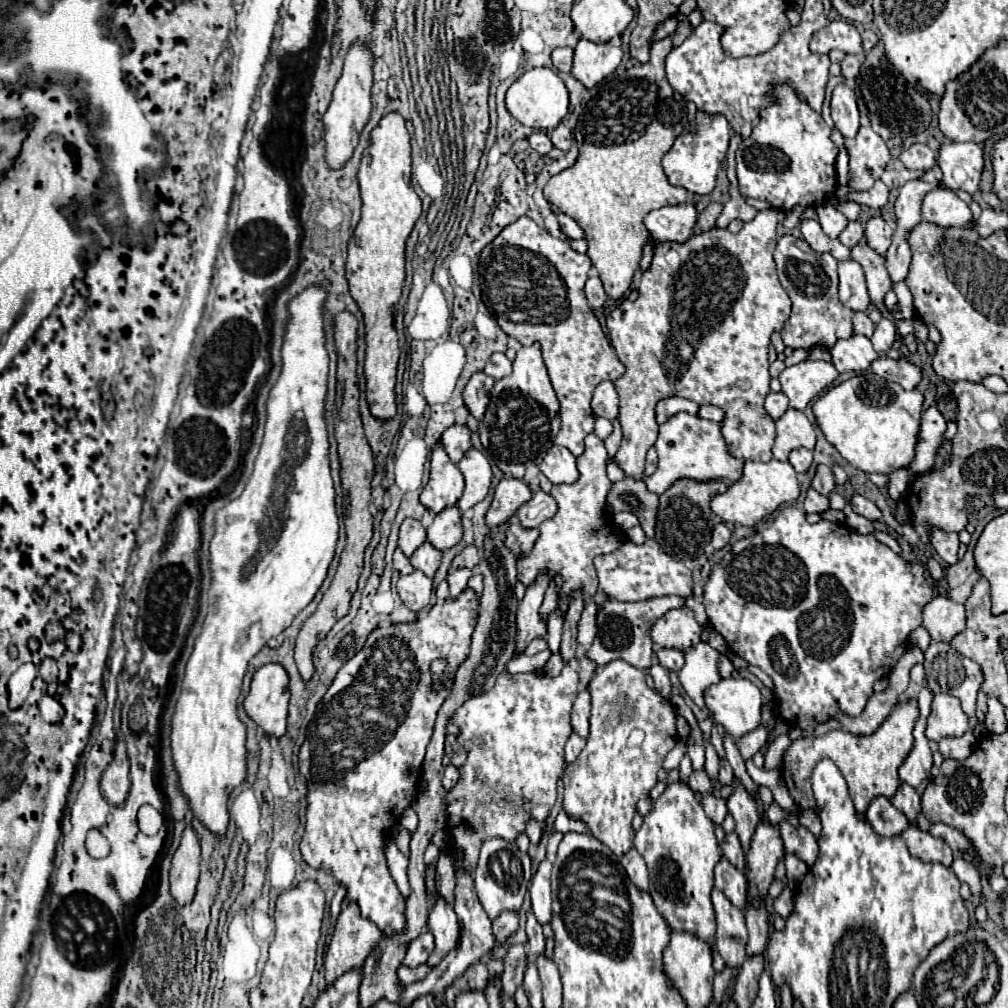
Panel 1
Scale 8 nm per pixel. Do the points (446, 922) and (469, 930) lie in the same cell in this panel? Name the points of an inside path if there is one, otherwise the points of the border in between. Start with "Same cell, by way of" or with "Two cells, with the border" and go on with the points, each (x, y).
Two cells, with the border (431, 967), (437, 966), (442, 961), (442, 958), (458, 944), (460, 925), (458, 924), (453, 903)

